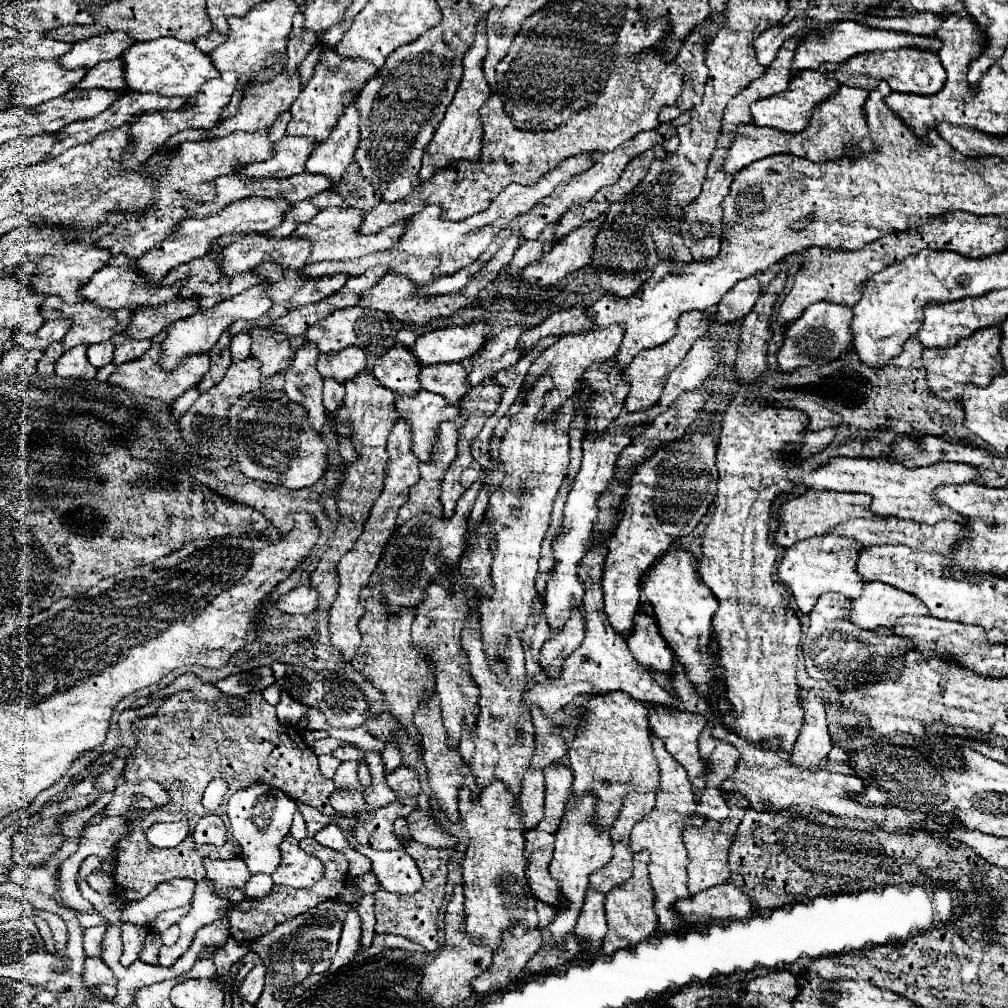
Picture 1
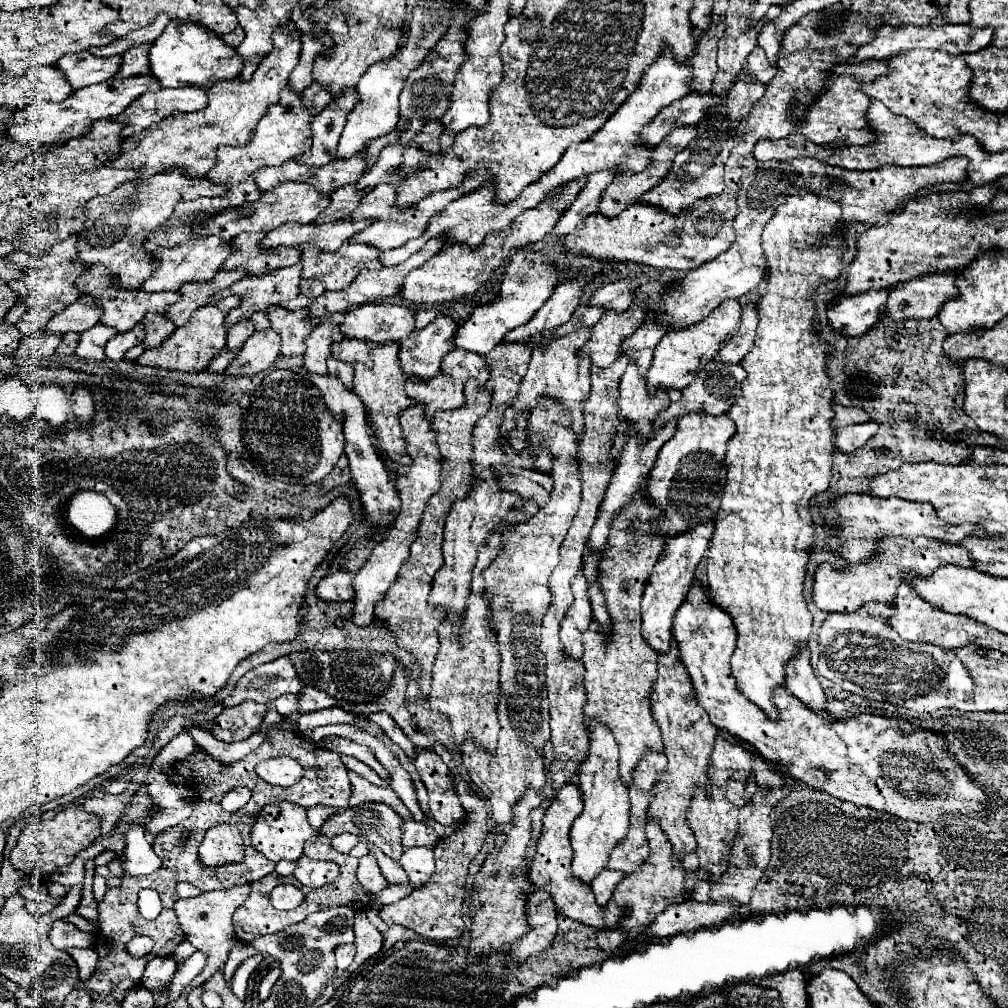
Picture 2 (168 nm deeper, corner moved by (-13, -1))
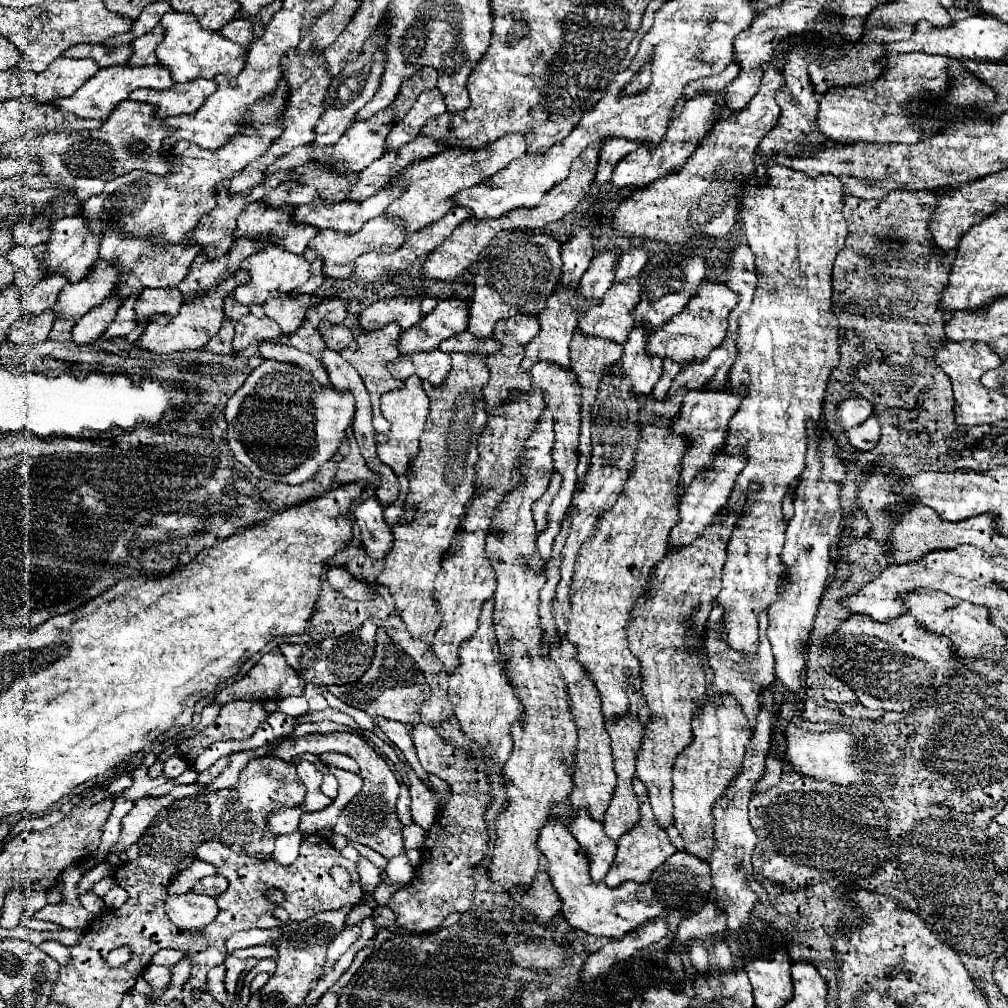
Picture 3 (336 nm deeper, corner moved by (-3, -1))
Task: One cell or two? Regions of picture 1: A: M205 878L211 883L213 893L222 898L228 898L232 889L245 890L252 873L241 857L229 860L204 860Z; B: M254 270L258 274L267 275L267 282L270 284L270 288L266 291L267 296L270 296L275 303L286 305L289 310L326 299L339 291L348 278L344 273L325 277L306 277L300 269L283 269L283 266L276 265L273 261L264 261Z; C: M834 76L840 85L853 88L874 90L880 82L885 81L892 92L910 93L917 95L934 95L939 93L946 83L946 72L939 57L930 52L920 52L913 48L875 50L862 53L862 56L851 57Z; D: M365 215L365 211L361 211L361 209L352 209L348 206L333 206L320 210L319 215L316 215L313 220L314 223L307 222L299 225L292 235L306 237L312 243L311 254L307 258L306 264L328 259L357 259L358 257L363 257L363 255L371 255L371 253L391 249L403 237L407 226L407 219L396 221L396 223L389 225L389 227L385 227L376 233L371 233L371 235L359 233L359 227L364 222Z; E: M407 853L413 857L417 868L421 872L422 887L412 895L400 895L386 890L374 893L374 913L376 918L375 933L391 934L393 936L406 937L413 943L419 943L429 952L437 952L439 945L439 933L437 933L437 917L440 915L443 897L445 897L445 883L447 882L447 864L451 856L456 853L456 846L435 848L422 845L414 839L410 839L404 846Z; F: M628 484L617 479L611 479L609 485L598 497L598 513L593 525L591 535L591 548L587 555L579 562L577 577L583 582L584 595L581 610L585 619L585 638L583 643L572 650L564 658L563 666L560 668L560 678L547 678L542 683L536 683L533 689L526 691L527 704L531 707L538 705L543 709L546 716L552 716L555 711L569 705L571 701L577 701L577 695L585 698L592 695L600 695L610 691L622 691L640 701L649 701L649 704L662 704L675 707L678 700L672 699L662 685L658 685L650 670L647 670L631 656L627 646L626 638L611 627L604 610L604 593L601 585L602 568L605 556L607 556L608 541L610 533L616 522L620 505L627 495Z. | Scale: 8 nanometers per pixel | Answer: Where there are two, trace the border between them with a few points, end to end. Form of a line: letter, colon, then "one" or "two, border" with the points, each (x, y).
A: one
B: one
C: one
D: one
E: one
F: one

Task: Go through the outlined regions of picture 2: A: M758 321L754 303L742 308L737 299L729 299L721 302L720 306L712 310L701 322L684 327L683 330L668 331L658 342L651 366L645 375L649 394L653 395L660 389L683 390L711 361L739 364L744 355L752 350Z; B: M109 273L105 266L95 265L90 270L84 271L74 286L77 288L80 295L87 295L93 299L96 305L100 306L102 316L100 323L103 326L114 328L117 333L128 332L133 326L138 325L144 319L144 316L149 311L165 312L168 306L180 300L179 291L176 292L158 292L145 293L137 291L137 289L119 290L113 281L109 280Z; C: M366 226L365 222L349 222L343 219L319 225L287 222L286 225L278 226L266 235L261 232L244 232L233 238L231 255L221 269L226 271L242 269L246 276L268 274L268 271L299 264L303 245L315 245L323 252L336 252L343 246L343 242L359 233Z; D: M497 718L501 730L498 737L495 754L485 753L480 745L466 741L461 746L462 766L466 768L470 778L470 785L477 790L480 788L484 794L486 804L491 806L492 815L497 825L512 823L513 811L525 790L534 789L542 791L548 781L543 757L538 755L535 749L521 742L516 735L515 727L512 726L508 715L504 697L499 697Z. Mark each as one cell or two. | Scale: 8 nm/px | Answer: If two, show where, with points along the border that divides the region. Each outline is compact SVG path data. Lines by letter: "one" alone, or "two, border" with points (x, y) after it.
A: two, border (743, 308), (738, 327), (714, 355), (713, 360)
B: one
C: two, border (265, 235), (258, 243), (264, 249), (274, 249), (294, 244), (302, 245)
D: one

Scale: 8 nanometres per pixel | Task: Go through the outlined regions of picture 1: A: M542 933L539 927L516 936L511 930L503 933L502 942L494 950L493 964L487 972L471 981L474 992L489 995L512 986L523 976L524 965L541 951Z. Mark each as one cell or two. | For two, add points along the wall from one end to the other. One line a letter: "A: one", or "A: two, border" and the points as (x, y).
A: one

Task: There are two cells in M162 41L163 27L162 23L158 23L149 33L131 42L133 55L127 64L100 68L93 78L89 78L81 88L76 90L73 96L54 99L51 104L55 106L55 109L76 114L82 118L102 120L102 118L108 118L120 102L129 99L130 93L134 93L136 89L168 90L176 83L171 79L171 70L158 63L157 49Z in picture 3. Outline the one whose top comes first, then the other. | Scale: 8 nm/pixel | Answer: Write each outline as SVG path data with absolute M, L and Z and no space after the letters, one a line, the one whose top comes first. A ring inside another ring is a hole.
M162 23L154 26L149 33L132 41L133 55L131 55L128 65L146 66L158 63L157 49L159 43L163 41Z
M122 64L118 66L107 66L100 68L93 78L76 90L73 96L67 98L57 98L51 103L55 109L63 110L82 118L108 118L111 111L114 111L118 104L129 99L130 93L134 93L136 89L154 89L154 90L168 90L171 86L176 85L171 79L171 70L167 66L159 64L146 66L131 66Z

